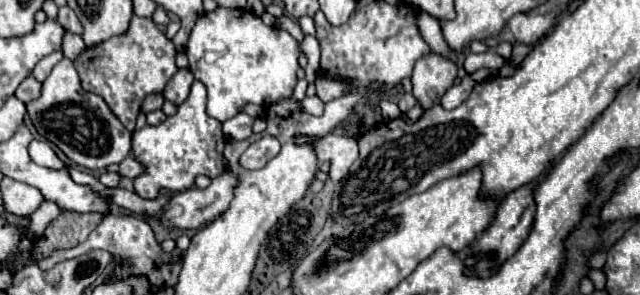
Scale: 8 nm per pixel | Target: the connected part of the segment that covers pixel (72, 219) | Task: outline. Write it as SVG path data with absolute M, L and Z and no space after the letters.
M61 212L59 218L55 218L49 228L45 230L43 240L35 240L35 246L31 250L31 258L35 258L37 254L45 254L53 248L71 248L77 246L79 242L83 242L89 236L89 230L93 230L93 226L97 226L97 222L101 222L101 214L69 214L69 212Z

